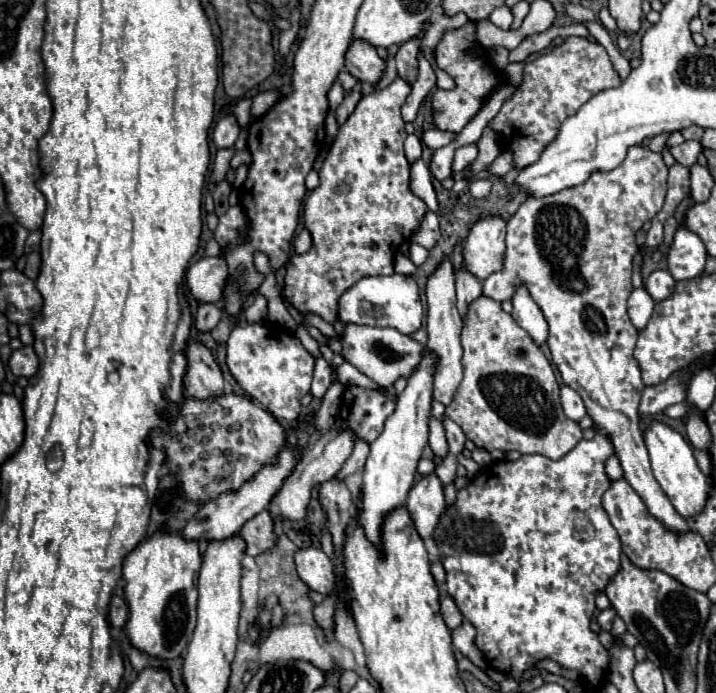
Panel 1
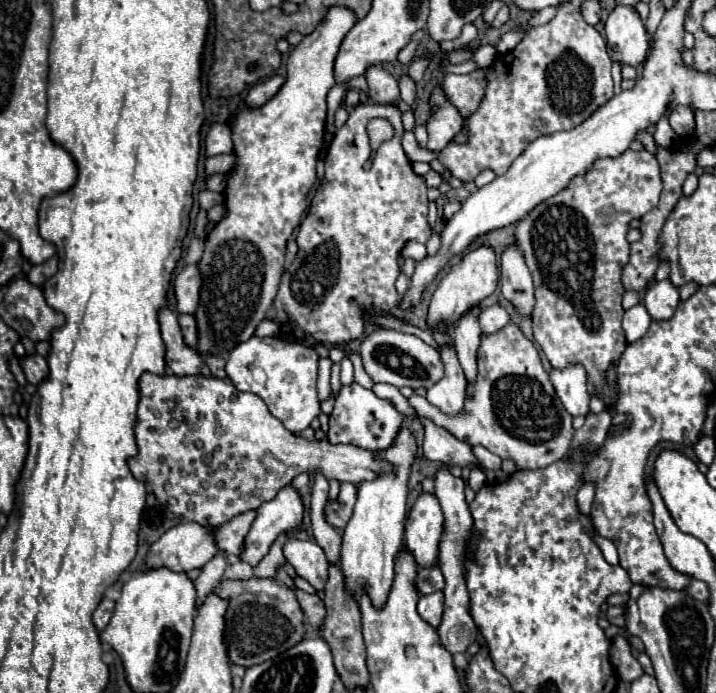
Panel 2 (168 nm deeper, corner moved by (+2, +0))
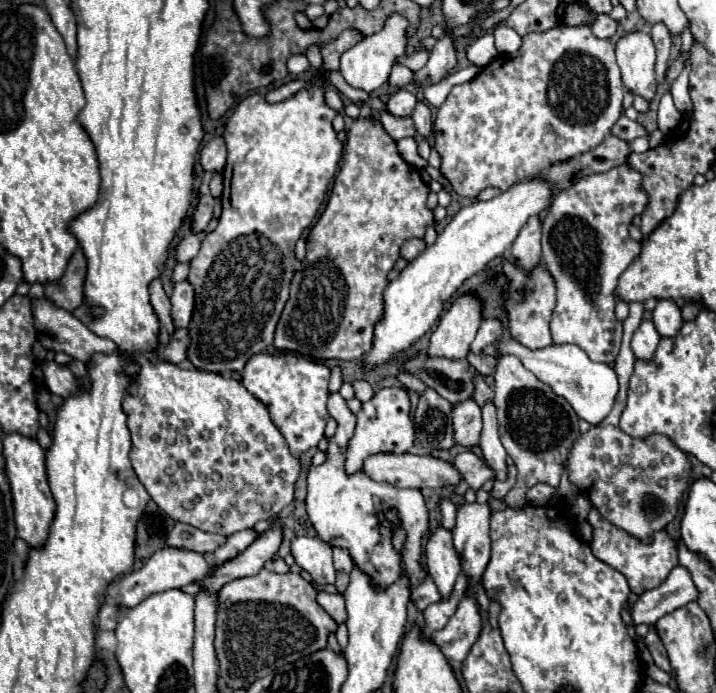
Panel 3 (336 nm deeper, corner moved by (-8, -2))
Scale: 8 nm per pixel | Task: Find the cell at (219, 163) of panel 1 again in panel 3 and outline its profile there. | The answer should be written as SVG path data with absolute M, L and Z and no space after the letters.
M196 232L192 234L190 238L184 238L178 248L176 248L176 254L178 254L178 262L186 262L186 260L192 260L196 254L198 254L198 248L204 240L206 232Z

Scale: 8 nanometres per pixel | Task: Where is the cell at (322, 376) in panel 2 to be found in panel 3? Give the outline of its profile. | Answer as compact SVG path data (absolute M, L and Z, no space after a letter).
M338 392L330 394L328 412L338 422L338 430L330 438L326 462L320 466L310 466L308 496L306 496L308 518L324 542L328 542L332 546L346 548L350 552L354 564L358 568L362 568L372 578L372 582L376 586L388 586L402 574L402 568L398 564L400 556L394 552L392 542L390 542L390 524L384 518L384 510L388 506L394 506L400 512L402 528L406 530L406 548L404 548L406 572L410 576L412 588L416 588L426 576L426 570L420 566L420 554L422 554L420 540L428 532L428 510L424 504L424 496L416 488L400 490L400 488L394 488L384 482L374 482L364 472L346 476L344 452L346 452L346 444L354 432L356 416L346 408L346 400Z

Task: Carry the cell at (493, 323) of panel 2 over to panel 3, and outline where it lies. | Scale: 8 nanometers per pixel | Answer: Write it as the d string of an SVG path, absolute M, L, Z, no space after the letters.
M486 318L486 320L480 324L480 328L478 328L478 334L476 334L470 350L472 350L474 354L482 352L486 346L496 344L498 338L502 336L502 332L504 332L504 328L502 328L502 322L500 322L498 318Z

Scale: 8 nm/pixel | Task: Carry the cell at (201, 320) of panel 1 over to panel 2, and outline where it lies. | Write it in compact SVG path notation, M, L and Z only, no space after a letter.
M182 314L178 318L178 322L180 322L180 330L184 334L184 344L188 348L196 346L196 320L190 314Z

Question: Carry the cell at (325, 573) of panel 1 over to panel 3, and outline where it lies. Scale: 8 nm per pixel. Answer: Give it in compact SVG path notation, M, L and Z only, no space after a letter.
M298 536L292 540L292 556L296 564L306 570L320 586L334 584L332 548L322 538Z

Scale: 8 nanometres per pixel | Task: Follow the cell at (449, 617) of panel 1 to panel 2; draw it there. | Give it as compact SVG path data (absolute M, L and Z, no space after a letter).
M442 590L426 594L426 596L420 596L420 600L418 600L418 614L430 626L436 628L440 624L442 612L444 612L444 594L442 594Z

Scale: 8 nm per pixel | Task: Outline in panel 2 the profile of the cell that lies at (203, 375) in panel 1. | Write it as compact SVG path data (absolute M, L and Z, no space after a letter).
M164 306L158 310L158 324L164 342L164 360L170 372L174 372L176 376L200 374L200 366L204 364L204 358L200 358L196 350L184 346L184 336L180 334L178 316Z

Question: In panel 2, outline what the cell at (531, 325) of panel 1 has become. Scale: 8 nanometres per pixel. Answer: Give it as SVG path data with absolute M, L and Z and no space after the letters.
M514 242L508 244L502 252L500 272L500 288L504 298L510 300L518 308L518 312L528 318L534 306L534 286L530 270L524 262L524 254Z

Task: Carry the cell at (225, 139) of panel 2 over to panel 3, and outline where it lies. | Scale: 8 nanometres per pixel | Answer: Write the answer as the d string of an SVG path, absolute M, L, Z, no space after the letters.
M222 136L212 138L200 152L200 162L204 170L220 172L226 164L226 142Z

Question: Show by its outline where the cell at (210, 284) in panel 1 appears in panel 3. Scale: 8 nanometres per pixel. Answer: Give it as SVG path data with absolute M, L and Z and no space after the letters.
M182 280L174 286L170 302L172 302L172 318L176 328L186 328L194 312L194 288L190 288L188 280Z

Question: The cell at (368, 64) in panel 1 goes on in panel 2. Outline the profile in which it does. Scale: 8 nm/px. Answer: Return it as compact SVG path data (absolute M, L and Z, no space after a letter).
M372 66L372 70L368 70L366 82L370 88L370 96L376 104L392 104L400 98L398 82L378 66Z

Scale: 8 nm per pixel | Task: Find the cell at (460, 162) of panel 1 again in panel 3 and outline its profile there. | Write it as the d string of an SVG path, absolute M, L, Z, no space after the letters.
M558 24L546 32L530 32L522 36L522 46L514 56L508 60L500 56L494 64L484 66L474 80L454 86L436 114L434 146L444 162L440 172L460 196L476 198L478 192L488 186L506 190L514 182L530 178L556 162L580 156L596 148L624 114L624 84L614 46L610 40L598 40L590 24Z

